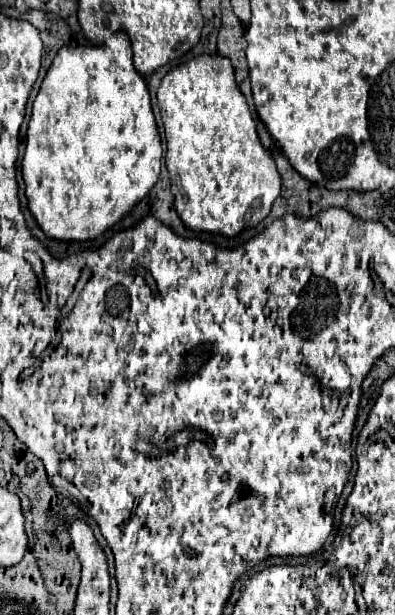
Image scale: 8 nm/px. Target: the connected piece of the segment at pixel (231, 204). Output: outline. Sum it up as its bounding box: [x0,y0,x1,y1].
[157,56,281,236]

